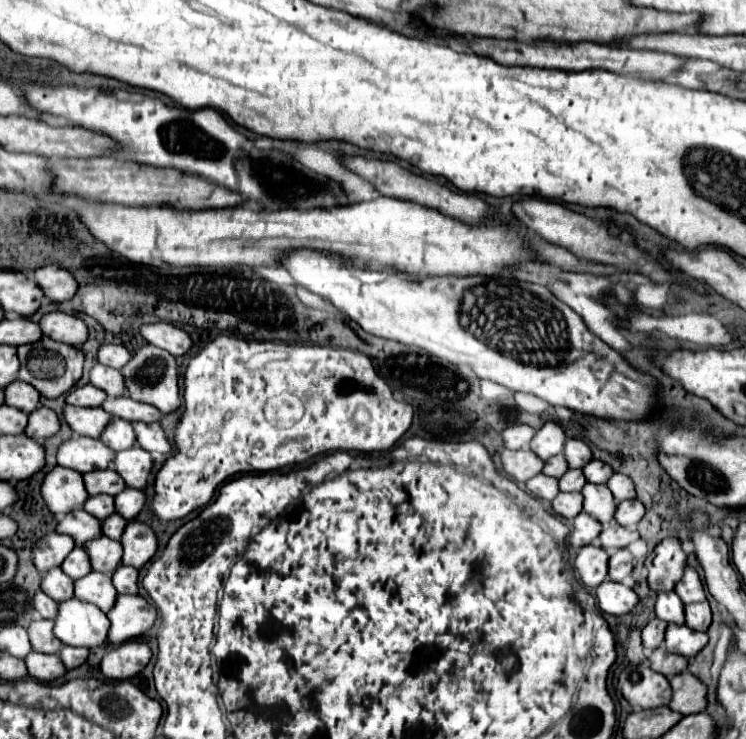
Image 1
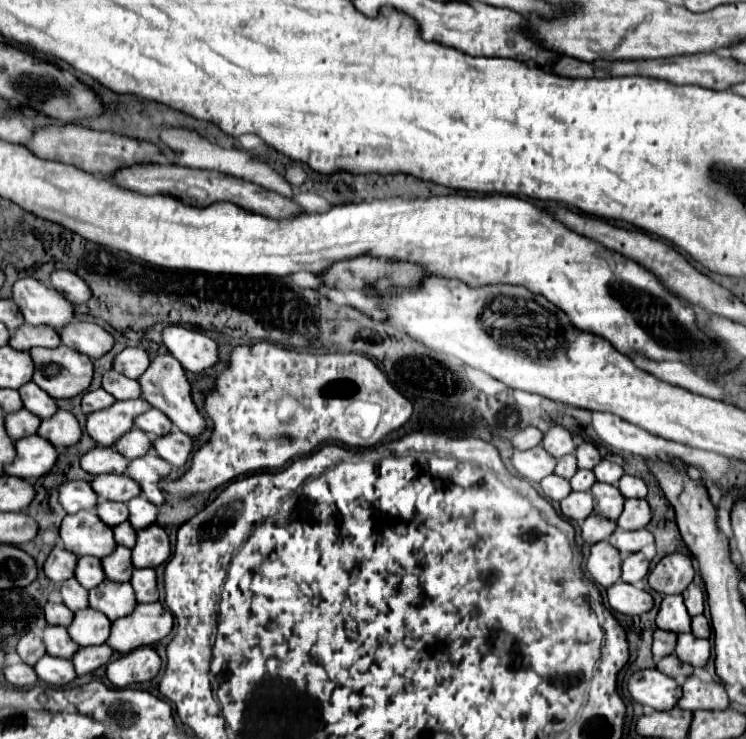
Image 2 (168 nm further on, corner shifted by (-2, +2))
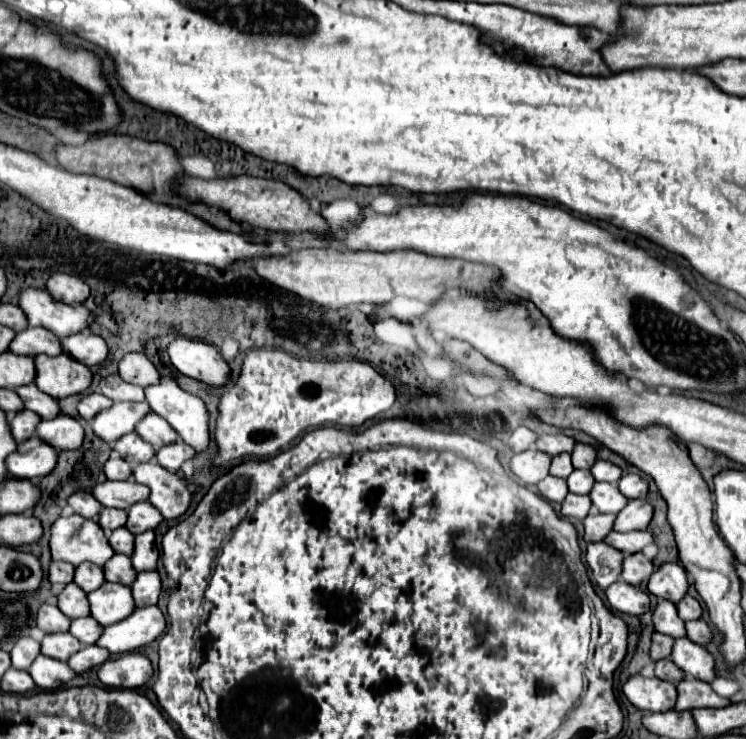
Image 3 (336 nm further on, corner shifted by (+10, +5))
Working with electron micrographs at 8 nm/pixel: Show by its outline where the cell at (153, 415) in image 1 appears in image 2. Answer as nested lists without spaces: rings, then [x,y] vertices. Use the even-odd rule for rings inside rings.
[[[150,407],[144,413],[140,413],[140,417],[136,417],[134,425],[138,429],[142,429],[144,433],[148,433],[150,437],[160,437],[160,435],[168,433],[168,429],[172,427],[172,423],[168,421],[168,417],[162,411],[154,409],[154,407]]]

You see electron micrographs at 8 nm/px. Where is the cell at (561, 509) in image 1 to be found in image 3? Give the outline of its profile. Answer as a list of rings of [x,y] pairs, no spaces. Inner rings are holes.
[[[568,494],[562,502],[562,514],[566,518],[578,518],[578,520],[584,520],[588,514],[590,514],[590,508],[592,508],[592,502],[588,496],[580,496],[580,494]]]

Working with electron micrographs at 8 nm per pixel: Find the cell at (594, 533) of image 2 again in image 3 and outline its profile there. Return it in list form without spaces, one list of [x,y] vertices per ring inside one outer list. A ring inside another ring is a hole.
[[[588,514],[584,518],[584,540],[586,542],[604,540],[612,530],[614,520],[616,520],[614,514]]]

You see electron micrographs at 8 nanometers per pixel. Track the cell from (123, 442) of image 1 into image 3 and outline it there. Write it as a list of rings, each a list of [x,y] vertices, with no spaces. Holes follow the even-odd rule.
[[[136,432],[122,436],[114,444],[114,450],[130,464],[144,464],[144,462],[150,462],[156,456],[156,450],[148,442],[144,442]]]

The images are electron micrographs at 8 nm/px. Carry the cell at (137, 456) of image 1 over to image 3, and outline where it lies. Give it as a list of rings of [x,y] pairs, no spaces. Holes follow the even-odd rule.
[[[158,462],[136,466],[132,476],[136,482],[150,488],[150,504],[156,506],[164,518],[180,518],[188,510],[192,494],[184,480],[162,468]]]

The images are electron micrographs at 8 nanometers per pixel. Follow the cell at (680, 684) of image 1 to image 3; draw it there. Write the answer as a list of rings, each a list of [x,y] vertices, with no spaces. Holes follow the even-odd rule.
[[[684,678],[678,684],[678,702],[676,710],[694,710],[694,708],[724,708],[730,706],[730,700],[718,696],[708,682],[696,678]]]

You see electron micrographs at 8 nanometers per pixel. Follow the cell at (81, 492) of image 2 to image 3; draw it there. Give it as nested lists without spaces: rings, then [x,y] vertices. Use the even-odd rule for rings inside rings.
[[[76,492],[76,494],[72,494],[68,498],[68,504],[74,508],[76,514],[80,514],[80,516],[84,516],[88,520],[96,518],[100,514],[100,510],[102,510],[100,502],[96,502],[96,498],[92,498],[90,492]]]

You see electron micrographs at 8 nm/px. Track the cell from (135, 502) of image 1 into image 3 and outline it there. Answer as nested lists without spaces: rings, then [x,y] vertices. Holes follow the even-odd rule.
[[[138,502],[136,506],[130,508],[128,512],[128,522],[126,528],[132,534],[140,534],[144,530],[154,530],[162,522],[162,514],[150,504],[150,502]]]

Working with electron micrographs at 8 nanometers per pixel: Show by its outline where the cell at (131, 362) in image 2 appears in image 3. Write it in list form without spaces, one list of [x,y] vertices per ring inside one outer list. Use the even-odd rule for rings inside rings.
[[[130,352],[118,362],[118,374],[124,382],[148,388],[156,382],[160,382],[158,368],[146,358],[146,354]]]

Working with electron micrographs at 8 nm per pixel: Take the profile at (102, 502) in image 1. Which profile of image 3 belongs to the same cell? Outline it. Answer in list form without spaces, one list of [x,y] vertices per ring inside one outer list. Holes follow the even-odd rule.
[[[104,508],[100,512],[98,524],[102,526],[104,532],[112,532],[116,528],[122,528],[124,522],[126,522],[126,518],[128,518],[128,514],[124,510],[108,510],[108,508]]]

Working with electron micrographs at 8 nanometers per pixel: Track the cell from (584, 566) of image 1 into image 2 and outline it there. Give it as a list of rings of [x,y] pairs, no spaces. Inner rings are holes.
[[[608,541],[594,543],[586,559],[586,569],[598,585],[610,587],[620,579],[620,553]]]

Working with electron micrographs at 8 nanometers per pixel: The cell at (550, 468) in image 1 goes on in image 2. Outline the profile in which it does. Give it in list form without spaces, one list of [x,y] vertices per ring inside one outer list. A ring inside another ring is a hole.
[[[574,455],[560,457],[558,463],[556,463],[556,469],[554,469],[554,473],[560,475],[560,477],[564,477],[564,479],[570,479],[576,471],[578,471],[578,467],[576,467],[576,457]]]

